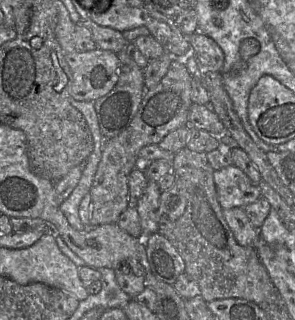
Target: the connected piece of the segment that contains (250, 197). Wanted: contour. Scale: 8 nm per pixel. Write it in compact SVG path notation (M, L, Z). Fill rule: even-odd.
M234 165L214 171L213 176L222 209L245 207L262 196L258 185Z

